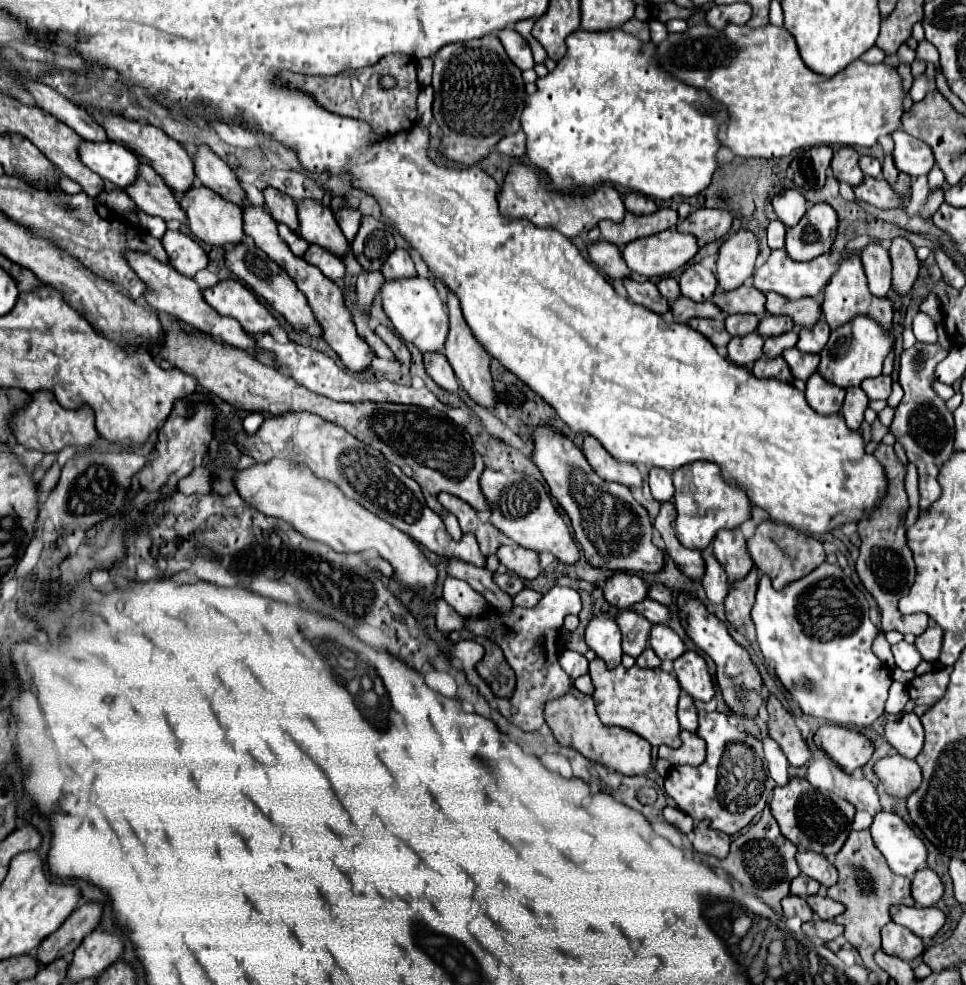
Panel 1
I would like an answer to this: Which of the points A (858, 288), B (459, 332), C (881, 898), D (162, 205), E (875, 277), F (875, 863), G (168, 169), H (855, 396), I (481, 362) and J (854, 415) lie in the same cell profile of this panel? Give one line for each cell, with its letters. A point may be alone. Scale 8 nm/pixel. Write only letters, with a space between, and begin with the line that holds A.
A
B I
C F
D
E
G
H J

